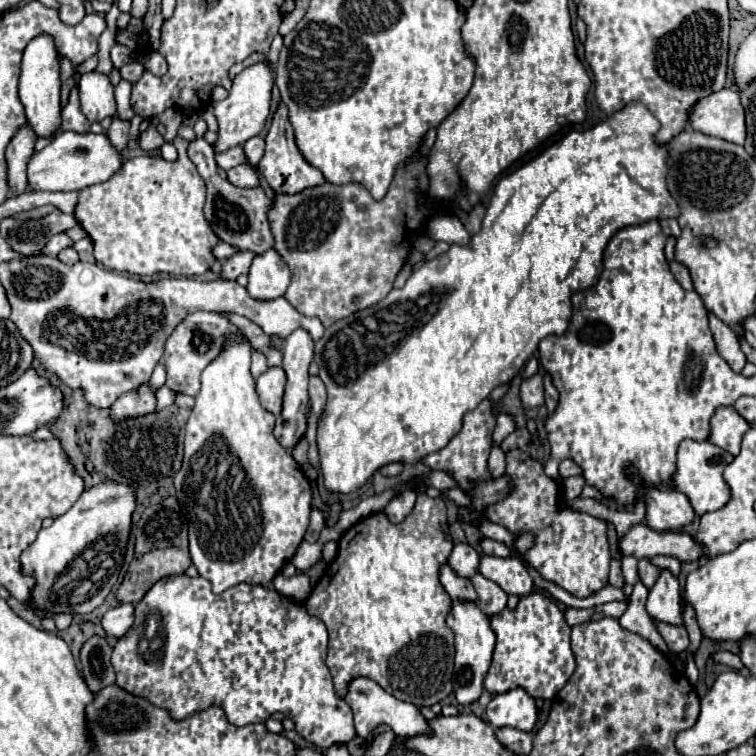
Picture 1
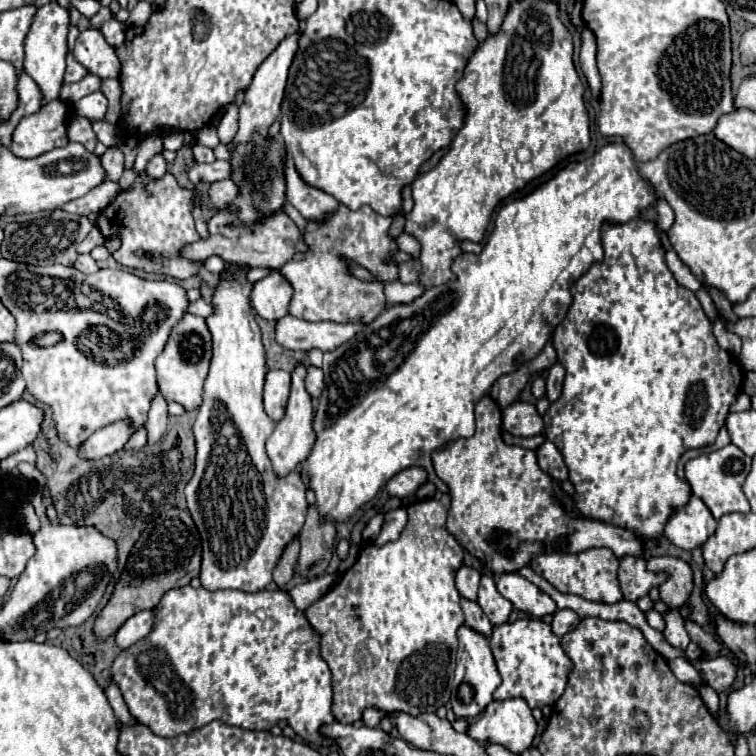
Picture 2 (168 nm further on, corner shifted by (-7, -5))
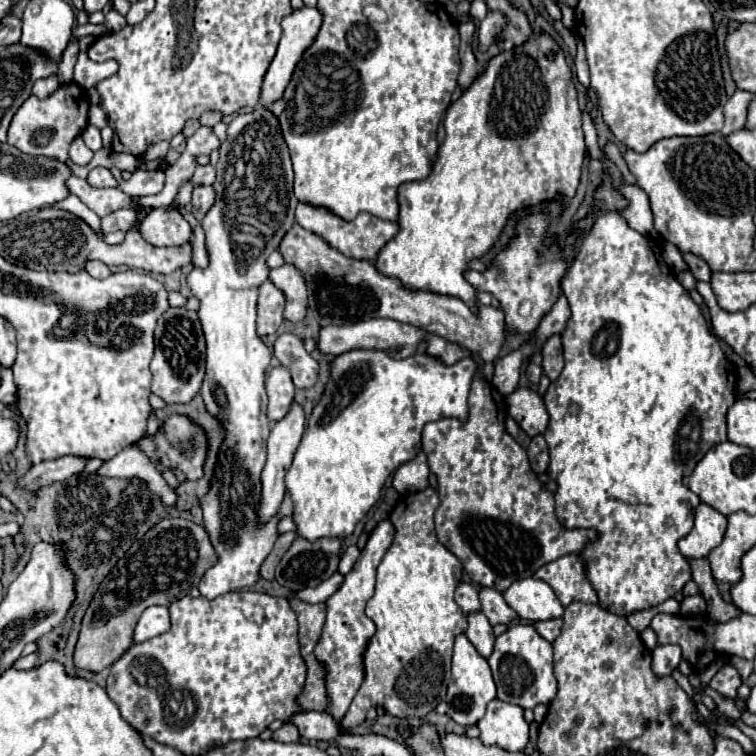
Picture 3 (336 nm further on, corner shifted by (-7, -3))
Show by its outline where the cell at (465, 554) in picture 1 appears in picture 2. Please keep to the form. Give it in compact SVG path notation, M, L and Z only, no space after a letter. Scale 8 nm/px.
M460 567L456 573L456 589L464 599L476 601L476 593L478 593L478 585L480 585L480 573L472 567Z

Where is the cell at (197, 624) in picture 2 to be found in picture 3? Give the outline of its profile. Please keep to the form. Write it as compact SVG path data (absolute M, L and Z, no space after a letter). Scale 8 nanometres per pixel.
M230 591L224 593L216 599L206 599L206 597L180 597L176 601L170 603L170 621L172 627L154 637L148 639L144 643L134 643L110 669L108 675L108 685L106 691L110 695L110 699L120 707L122 717L138 731L148 733L154 741L174 747L176 751L180 751L182 755L200 755L202 751L206 751L208 747L216 745L216 743L228 743L234 739L250 739L250 737L258 737L274 719L280 721L290 721L296 713L302 713L304 709L298 705L298 697L302 695L304 683L306 683L306 663L300 655L300 641L298 641L298 619L294 609L290 607L290 601L286 597L272 597L268 593L256 593L256 591Z

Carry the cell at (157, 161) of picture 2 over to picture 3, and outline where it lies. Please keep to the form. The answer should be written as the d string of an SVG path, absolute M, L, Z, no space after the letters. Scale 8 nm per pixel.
M112 169L120 181L120 189L128 195L154 195L160 193L160 189L164 187L164 171L156 169L156 171L144 171L144 169L136 169L132 173L132 177L128 181L124 181L120 177L118 169Z

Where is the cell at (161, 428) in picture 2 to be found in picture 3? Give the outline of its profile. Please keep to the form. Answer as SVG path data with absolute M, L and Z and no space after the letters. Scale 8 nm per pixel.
M136 443L128 445L116 457L106 461L98 469L98 473L108 475L108 477L140 477L140 479L146 479L152 485L152 491L160 497L160 501L164 501L164 505L172 505L172 501L176 501L176 497L172 497L172 489L168 489L166 481L162 479L160 471L154 467L152 459Z

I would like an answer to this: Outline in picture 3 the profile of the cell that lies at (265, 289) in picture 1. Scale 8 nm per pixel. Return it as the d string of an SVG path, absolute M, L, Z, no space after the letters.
M268 279L260 285L258 295L258 335L268 335L278 329L284 319L284 293Z

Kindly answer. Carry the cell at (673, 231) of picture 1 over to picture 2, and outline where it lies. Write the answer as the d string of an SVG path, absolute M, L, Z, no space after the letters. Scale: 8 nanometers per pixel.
M660 197L660 199L656 199L654 207L656 207L656 211L658 211L658 227L660 227L662 231L668 231L670 225L672 225L672 221L674 221L674 213L672 213L670 205Z

